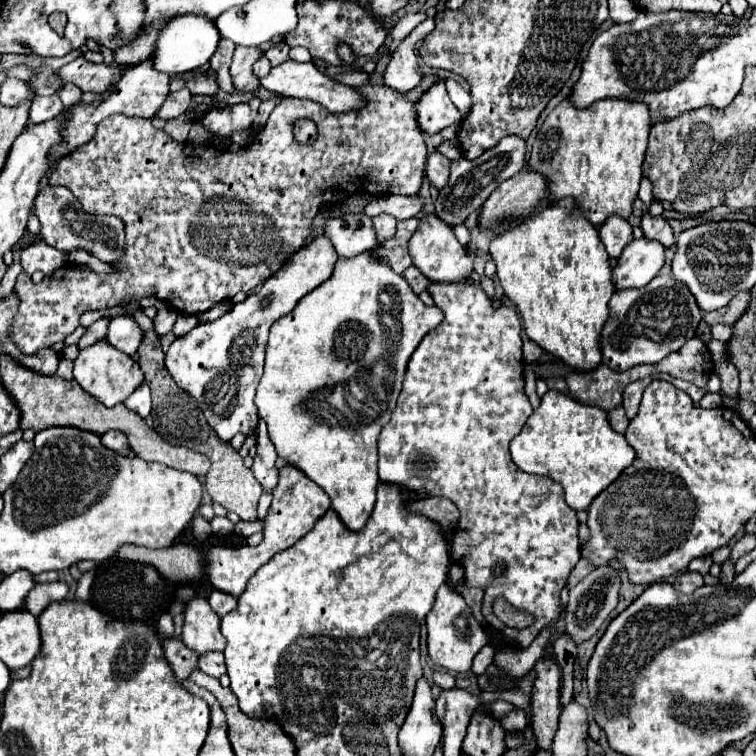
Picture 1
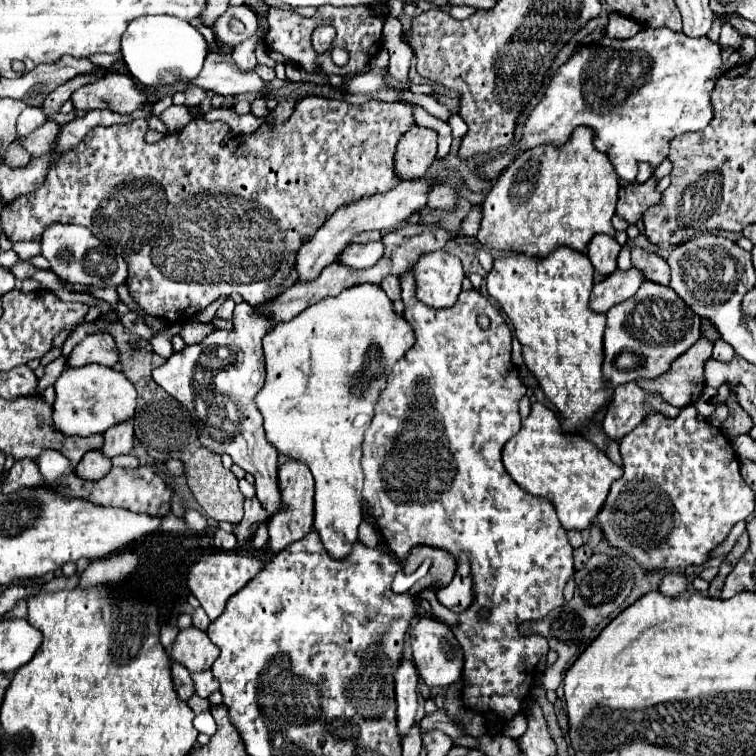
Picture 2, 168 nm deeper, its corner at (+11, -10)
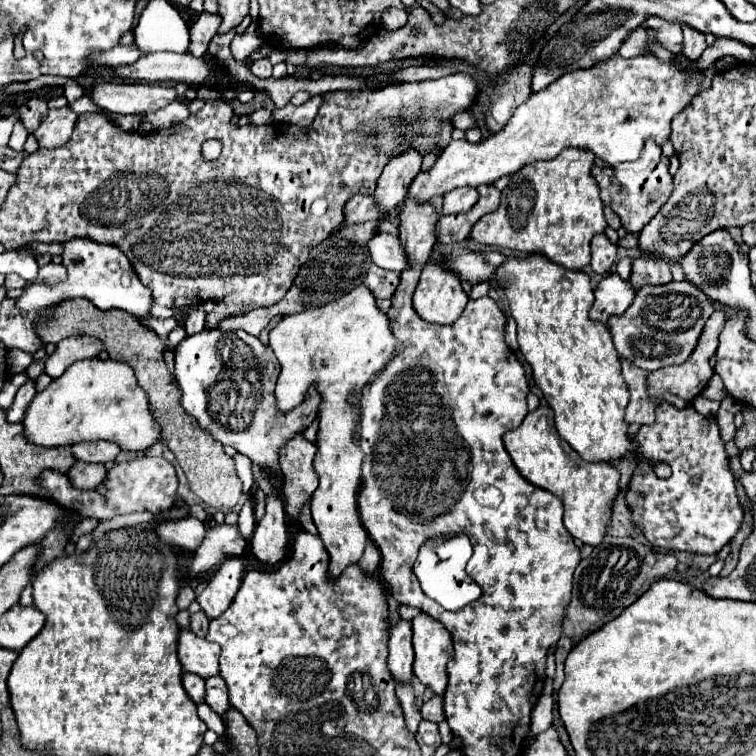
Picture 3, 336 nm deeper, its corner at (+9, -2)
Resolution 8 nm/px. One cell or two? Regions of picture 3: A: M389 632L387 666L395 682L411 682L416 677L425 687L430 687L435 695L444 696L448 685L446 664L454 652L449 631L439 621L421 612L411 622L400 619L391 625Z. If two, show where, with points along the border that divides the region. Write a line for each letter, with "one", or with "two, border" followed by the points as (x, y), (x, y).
A: two, border (411, 621), (411, 642), (414, 651), (412, 671), (414, 676)

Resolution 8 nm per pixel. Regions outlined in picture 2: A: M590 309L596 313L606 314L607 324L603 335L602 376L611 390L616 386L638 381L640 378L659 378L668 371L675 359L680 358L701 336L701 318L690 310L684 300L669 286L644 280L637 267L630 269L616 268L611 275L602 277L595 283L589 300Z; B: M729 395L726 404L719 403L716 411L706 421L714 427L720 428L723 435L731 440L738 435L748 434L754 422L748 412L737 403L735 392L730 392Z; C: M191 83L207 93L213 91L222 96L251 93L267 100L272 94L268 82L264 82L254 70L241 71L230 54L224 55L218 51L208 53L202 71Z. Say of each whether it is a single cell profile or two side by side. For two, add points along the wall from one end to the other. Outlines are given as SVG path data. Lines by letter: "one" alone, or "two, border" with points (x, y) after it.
A: two, border (645, 280), (630, 298), (617, 302), (606, 313)
B: two, border (727, 404), (729, 412), (721, 424), (721, 428)
C: one

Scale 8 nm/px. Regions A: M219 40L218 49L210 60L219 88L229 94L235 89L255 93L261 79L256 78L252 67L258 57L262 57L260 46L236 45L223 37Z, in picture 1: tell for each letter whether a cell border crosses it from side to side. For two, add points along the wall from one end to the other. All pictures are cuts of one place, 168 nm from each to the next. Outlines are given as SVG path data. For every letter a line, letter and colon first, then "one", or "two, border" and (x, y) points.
A: two, border (236, 45), (228, 66), (228, 72), (234, 89)

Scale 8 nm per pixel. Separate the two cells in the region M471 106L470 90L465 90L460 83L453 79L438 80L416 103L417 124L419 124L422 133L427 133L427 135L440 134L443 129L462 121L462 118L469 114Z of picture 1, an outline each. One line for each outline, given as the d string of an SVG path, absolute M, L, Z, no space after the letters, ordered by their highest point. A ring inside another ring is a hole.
M447 79L445 82L447 91L449 92L449 98L453 105L457 106L457 110L461 114L462 118L465 118L469 114L472 106L472 97L470 90L465 90L460 83L453 79Z
M438 80L422 95L416 103L416 110L419 129L427 135L440 134L443 129L462 121L443 80Z

